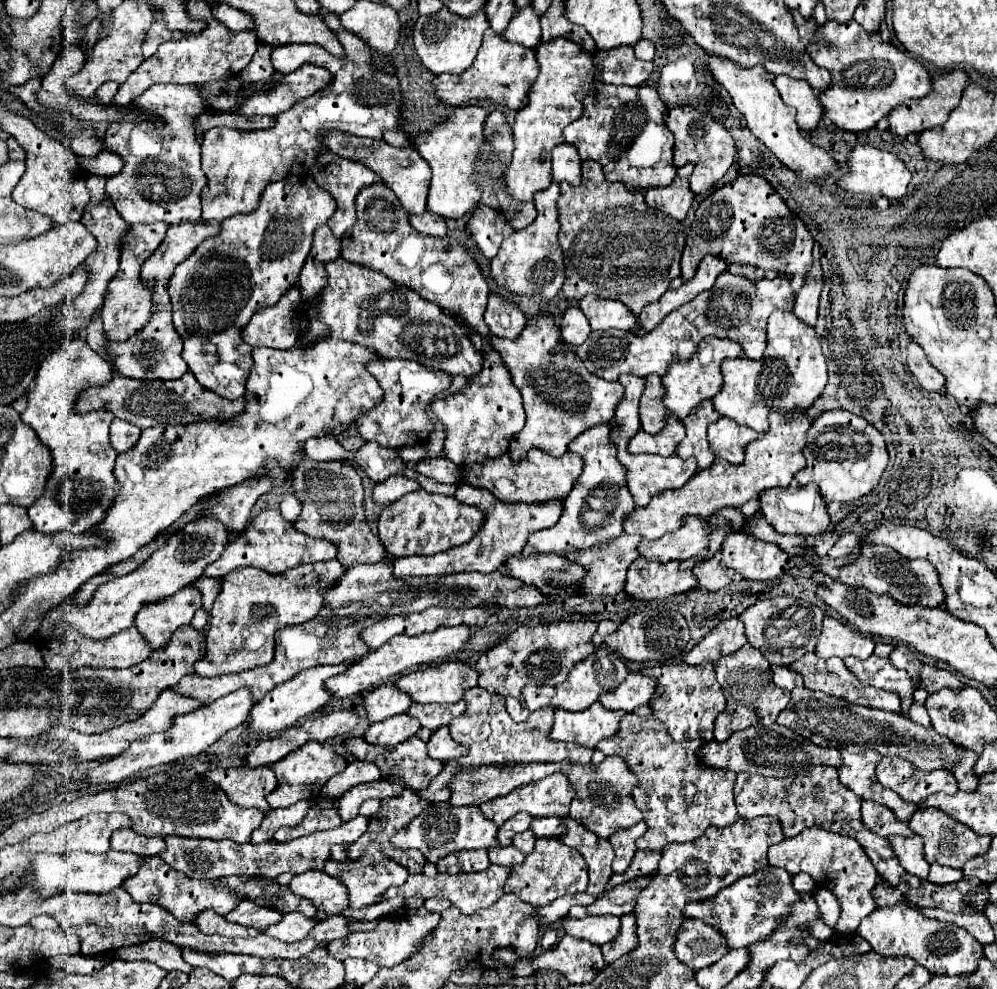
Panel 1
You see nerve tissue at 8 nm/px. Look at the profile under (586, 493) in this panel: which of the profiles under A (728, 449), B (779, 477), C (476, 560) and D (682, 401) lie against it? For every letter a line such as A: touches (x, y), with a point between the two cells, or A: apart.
A: apart
B: touches (626, 519)
C: touches (548, 526)
D: apart

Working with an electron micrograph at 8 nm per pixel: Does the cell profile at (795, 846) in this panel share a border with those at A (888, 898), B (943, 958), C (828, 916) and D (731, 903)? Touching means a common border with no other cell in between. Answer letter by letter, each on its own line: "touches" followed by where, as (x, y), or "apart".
A: touches (873, 894)
B: touches (863, 918)
C: touches (836, 899)
D: touches (781, 868)

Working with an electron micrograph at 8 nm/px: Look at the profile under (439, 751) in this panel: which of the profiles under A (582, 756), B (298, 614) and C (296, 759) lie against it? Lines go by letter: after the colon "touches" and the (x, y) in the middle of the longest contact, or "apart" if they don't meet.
A: touches (459, 744)
B: apart
C: apart

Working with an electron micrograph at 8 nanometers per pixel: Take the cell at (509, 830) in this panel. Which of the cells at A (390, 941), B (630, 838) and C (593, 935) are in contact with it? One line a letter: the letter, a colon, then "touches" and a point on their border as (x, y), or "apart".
A: apart
B: apart
C: apart

